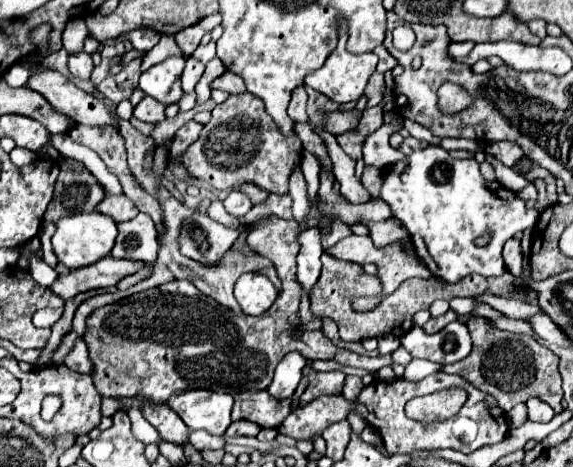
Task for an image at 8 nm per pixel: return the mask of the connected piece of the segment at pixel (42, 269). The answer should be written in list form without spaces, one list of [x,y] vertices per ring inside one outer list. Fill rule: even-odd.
[[[21,249],[21,253],[29,255],[31,257],[31,267],[29,267],[29,273],[35,275],[37,281],[41,281],[41,285],[51,285],[55,279],[57,279],[57,271],[53,267],[49,267],[45,261],[37,259],[37,255],[31,255],[29,249]]]

